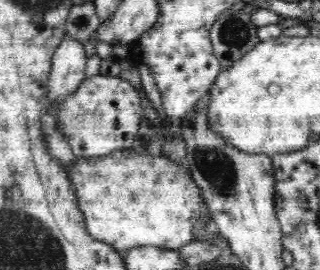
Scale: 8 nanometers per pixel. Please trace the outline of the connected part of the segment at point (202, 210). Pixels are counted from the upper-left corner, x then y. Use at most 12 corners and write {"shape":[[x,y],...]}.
{"shape":[[76,157],[86,231],[118,253],[179,251],[213,214],[188,166]]}

